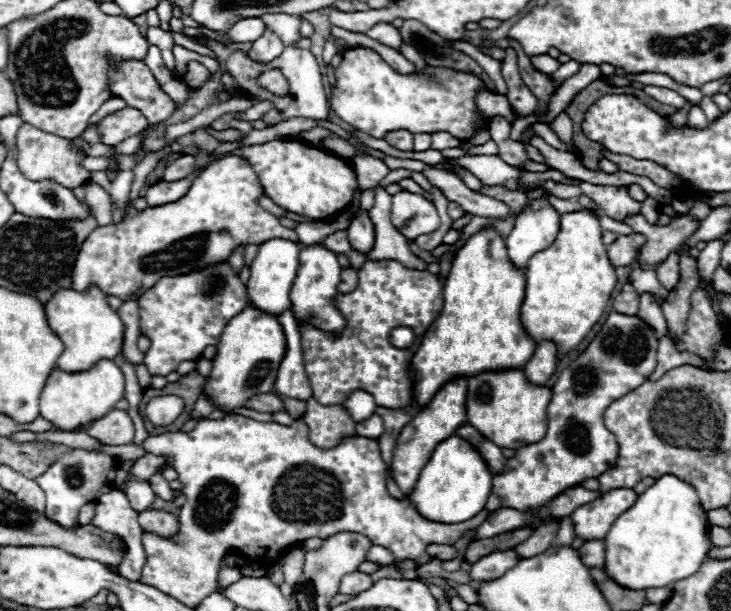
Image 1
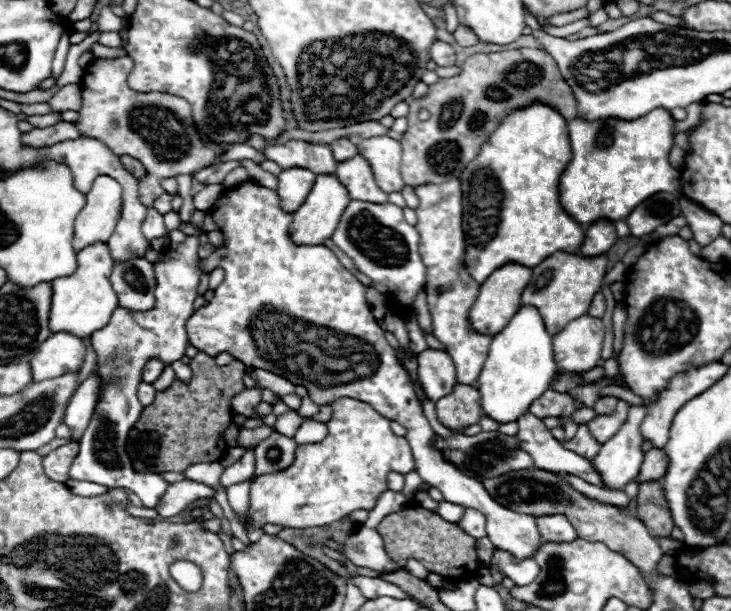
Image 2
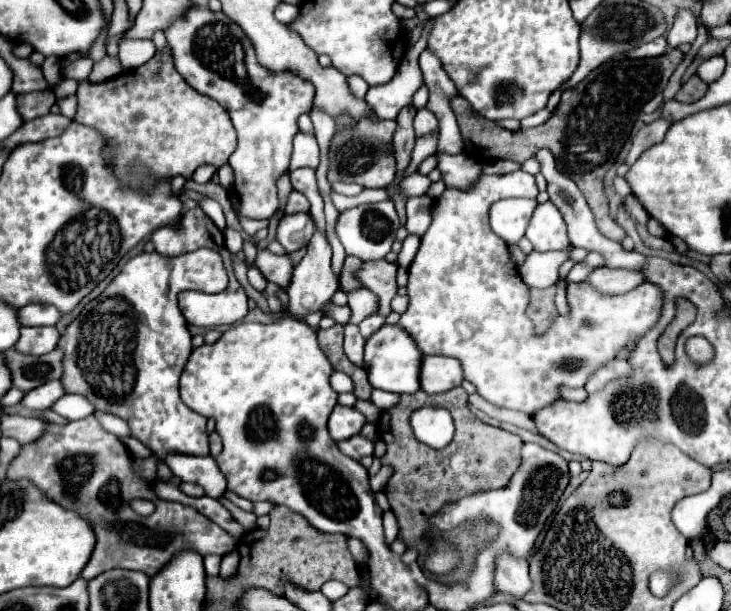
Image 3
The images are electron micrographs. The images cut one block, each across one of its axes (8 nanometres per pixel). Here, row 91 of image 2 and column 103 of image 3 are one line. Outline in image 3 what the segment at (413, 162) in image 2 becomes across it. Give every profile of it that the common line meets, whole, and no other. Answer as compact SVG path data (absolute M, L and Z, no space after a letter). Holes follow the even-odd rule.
M94 416L66 426L48 424L48 436L44 436L44 440L36 440L36 444L24 444L16 460L12 460L6 478L12 482L26 478L30 484L40 488L48 500L78 512L90 522L96 534L96 546L80 574L84 580L92 580L92 576L112 568L140 570L154 576L158 568L162 568L164 562L180 550L192 548L202 556L224 556L238 546L238 538L230 536L196 508L156 498L148 482L134 478L126 448L114 434L108 434ZM132 498L152 500L156 504L154 514L146 518L138 516L128 504Z

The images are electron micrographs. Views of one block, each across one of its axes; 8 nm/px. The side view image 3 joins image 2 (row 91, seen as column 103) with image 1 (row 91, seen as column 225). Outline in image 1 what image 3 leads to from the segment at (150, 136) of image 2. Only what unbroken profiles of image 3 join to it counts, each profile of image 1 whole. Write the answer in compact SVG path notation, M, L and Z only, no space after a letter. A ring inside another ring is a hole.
M122 60L118 68L112 68L108 90L128 106L138 108L150 124L166 122L176 110L174 100L158 86L142 60Z

